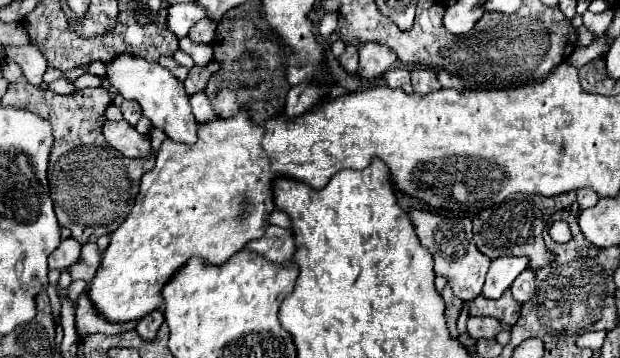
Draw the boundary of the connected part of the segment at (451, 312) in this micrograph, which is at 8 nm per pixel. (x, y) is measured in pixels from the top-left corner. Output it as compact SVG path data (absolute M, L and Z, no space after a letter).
M446 286L444 290L442 290L442 298L444 298L444 302L446 302L446 320L448 320L448 328L450 328L450 334L452 334L452 338L458 338L458 328L456 328L456 320L458 320L458 314L460 314L460 310L462 310L462 300L458 300L456 296L454 296L454 292L452 292L452 288L450 286Z

